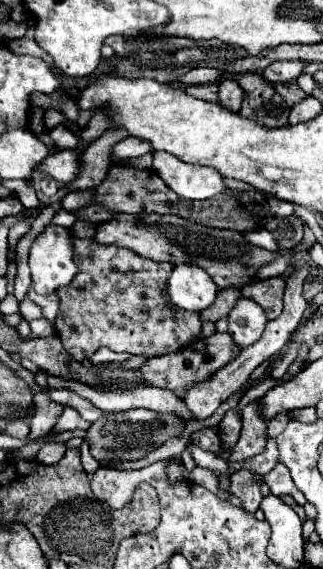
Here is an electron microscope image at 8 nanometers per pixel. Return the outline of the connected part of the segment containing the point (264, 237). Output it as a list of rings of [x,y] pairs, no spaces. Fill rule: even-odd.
[[[260,228],[258,232],[246,232],[244,234],[246,236],[246,240],[250,242],[250,244],[256,244],[256,246],[262,246],[262,248],[278,248],[278,240],[272,236],[272,232],[270,230],[266,230],[266,228]]]

